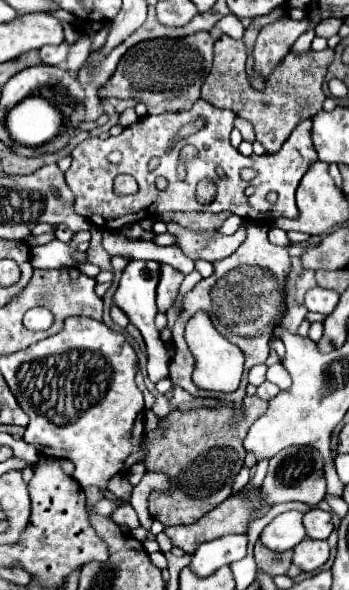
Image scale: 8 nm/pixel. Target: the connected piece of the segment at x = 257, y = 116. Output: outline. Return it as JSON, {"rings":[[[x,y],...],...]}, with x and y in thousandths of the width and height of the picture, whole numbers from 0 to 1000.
{"rings":[[[633,61],[616,71],[616,98],[599,129],[576,146],[576,166],[605,173],[628,183],[656,183],[679,197],[713,203],[731,217],[736,237],[759,247],[765,258],[794,258],[805,244],[828,234],[828,224],[868,203],[897,200],[908,190],[926,186],[931,159],[926,159],[926,136],[937,125],[943,108],[954,105],[954,85],[937,81],[926,88],[880,88],[880,92],[822,92],[811,108],[788,115],[777,132],[759,139],[759,153],[736,156],[702,125],[702,75],[696,68],[668,68],[656,61]]]}

